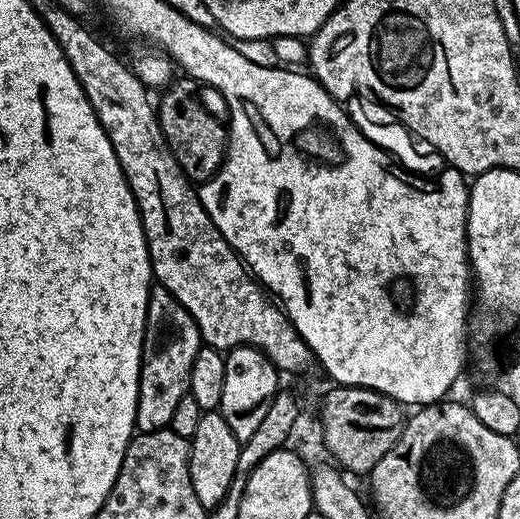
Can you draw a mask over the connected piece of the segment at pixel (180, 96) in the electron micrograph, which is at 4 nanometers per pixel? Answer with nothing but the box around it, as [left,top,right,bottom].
[157,77,229,181]

